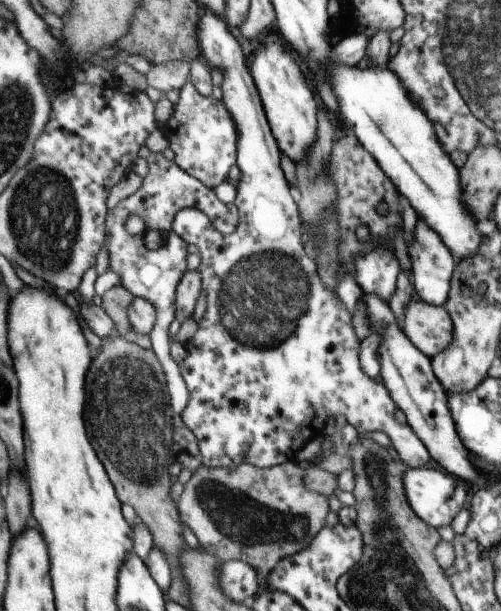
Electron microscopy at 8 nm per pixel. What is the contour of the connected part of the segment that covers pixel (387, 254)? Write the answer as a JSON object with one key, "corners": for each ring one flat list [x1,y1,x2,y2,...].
{"corners":[[384,243,355,258,353,277,362,294,374,293,388,301,398,273,398,261]]}

